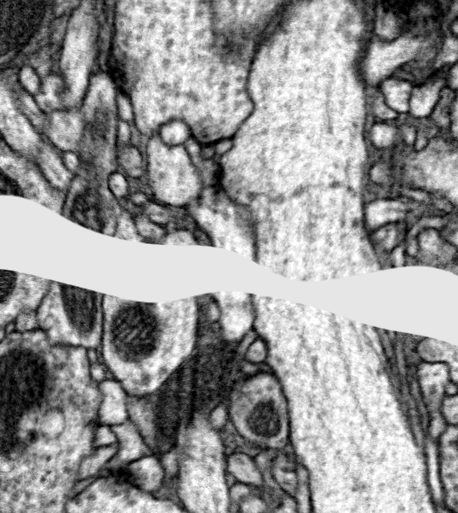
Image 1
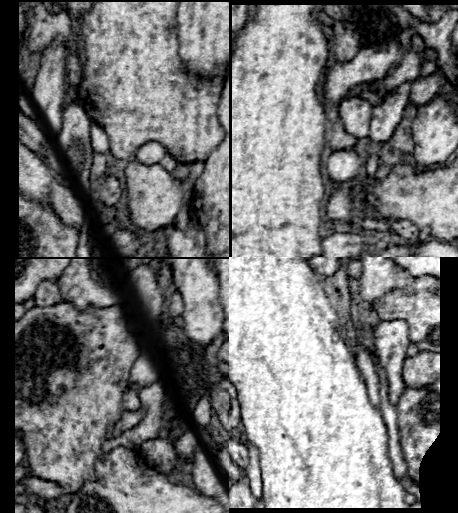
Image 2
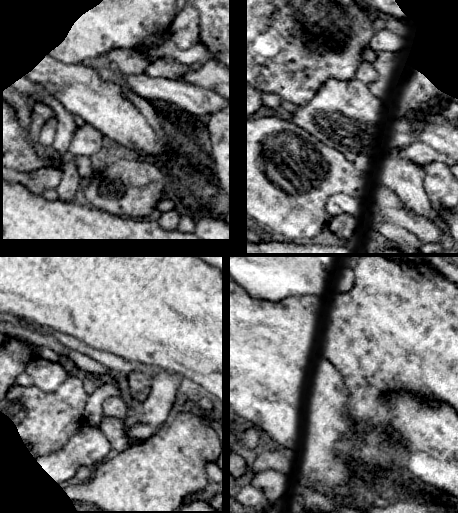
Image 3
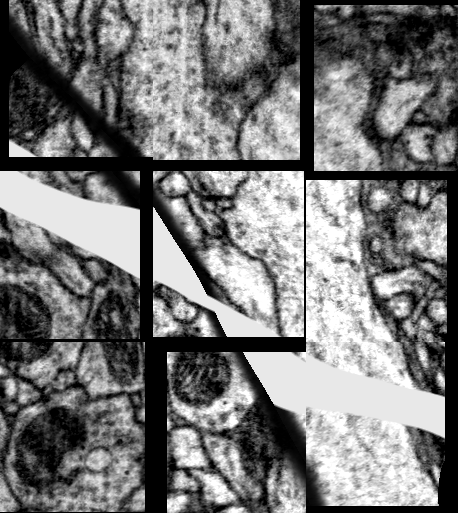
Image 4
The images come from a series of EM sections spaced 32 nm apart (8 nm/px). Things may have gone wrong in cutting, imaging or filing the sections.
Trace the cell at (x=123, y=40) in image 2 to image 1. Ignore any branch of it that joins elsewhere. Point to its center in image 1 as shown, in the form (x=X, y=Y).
(x=165, y=59)

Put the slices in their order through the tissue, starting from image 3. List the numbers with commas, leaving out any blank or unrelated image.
3, 4, 1, 2

